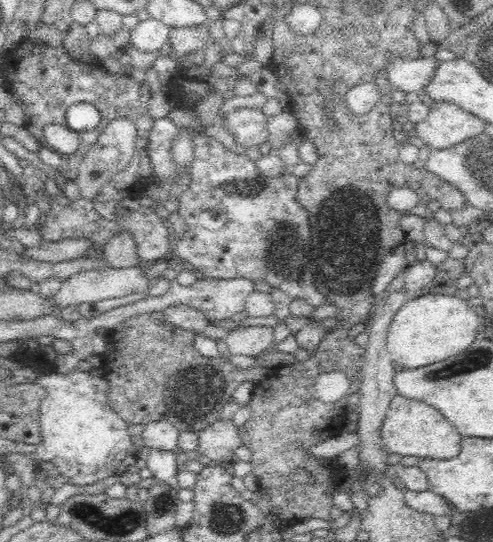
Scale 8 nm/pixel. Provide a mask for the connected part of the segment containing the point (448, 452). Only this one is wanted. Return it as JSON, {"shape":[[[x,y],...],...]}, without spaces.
{"shape":[[[398,394],[392,398],[389,410],[380,425],[380,437],[387,453],[423,459],[452,459],[460,451],[463,438],[441,411],[418,399]]]}

